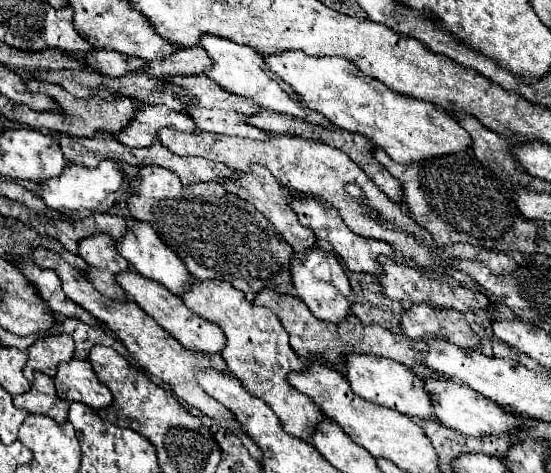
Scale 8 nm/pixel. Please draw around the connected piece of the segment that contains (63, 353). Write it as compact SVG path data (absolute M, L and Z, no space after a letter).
M52 335L38 339L28 349L28 363L26 363L26 377L32 381L34 371L42 371L50 377L56 375L56 367L62 361L70 361L74 357L74 341L70 335Z

